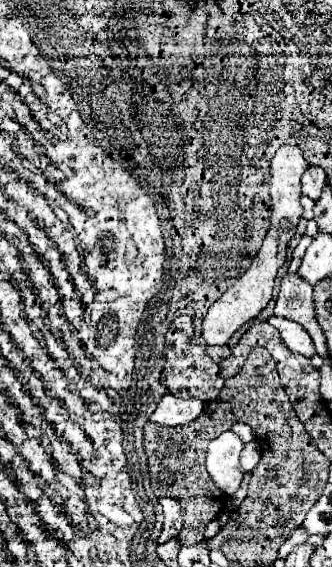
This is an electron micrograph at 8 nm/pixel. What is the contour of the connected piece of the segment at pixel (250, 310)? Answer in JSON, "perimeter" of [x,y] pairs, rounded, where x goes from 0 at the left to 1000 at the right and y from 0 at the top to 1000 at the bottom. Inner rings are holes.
{"perimeter":[[[843,259],[831,273],[819,277],[813,291],[813,362],[819,362],[819,383],[813,383],[813,404],[795,418],[795,429],[777,443],[777,450],[759,457],[753,474],[627,545],[614,566],[608,566],[608,598],[620,608],[681,608],[687,598],[753,563],[765,563],[813,531],[819,506],[831,492],[831,478],[849,471],[861,457],[861,436],[892,411],[898,386],[910,383],[910,365],[898,358],[910,337],[904,337],[904,312],[922,302],[928,287],[910,277],[904,263],[892,259]]]}

